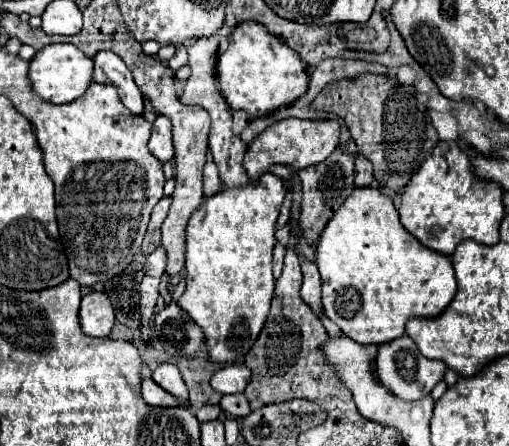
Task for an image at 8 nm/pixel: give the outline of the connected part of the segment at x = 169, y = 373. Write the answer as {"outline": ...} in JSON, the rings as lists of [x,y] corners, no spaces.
{"outline":[[[161,364],[155,374],[153,374],[153,380],[163,388],[167,390],[169,394],[173,394],[181,404],[187,404],[189,402],[189,390],[177,370],[175,364]]]}

